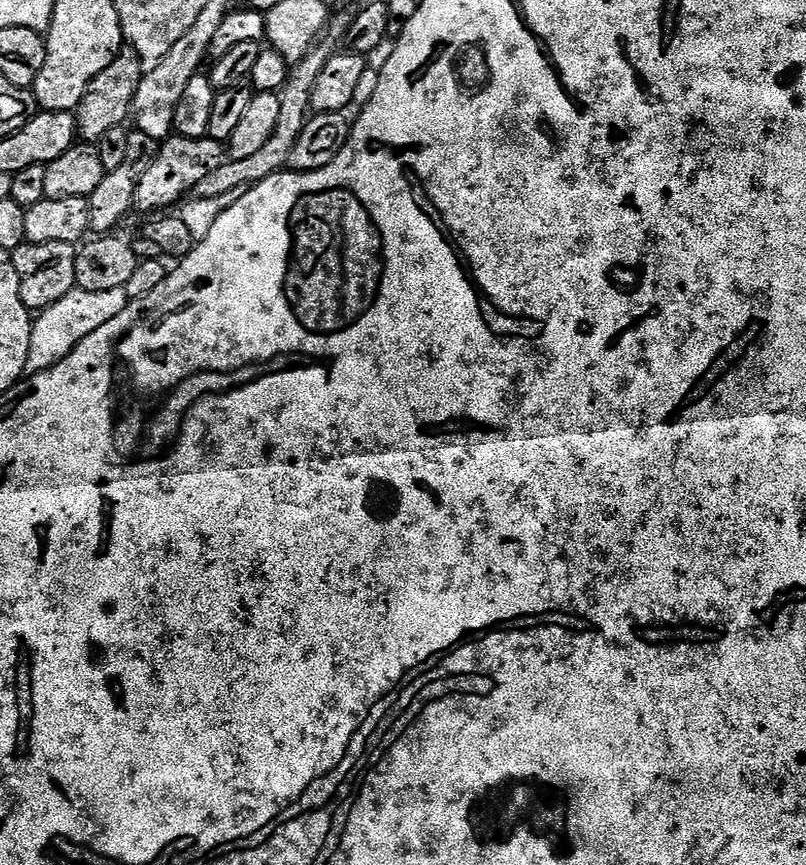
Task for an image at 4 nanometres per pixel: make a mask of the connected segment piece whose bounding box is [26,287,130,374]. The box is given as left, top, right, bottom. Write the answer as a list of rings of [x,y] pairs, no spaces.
[[[73,288],[70,294],[66,294],[66,298],[54,302],[54,306],[43,309],[33,319],[26,373],[35,374],[53,368],[59,360],[66,358],[76,349],[78,342],[82,342],[82,338],[94,334],[98,326],[106,326],[110,318],[118,318],[118,314],[126,310],[128,303],[130,301],[124,288],[97,292]]]

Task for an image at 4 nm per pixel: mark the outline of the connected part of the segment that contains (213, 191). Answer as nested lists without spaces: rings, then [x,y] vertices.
[[[348,14],[346,16],[333,15],[329,19],[326,35],[312,47],[310,54],[306,54],[306,58],[302,58],[302,62],[298,62],[291,67],[287,84],[280,87],[278,95],[282,106],[282,114],[278,114],[278,126],[274,126],[274,134],[270,134],[266,146],[262,146],[262,150],[256,151],[250,158],[228,160],[218,165],[214,170],[210,170],[210,174],[206,174],[206,178],[202,178],[202,182],[198,182],[198,186],[192,188],[191,195],[195,199],[218,198],[219,195],[229,194],[238,186],[251,188],[253,184],[270,178],[275,172],[288,168],[290,150],[294,150],[294,142],[298,142],[302,130],[308,125],[310,119],[310,113],[312,112],[310,94],[314,94],[314,82],[318,82],[318,74],[322,74],[326,62],[330,62],[330,58],[337,51],[338,45],[336,43],[339,40],[341,43],[347,37],[351,25],[352,16]]]

